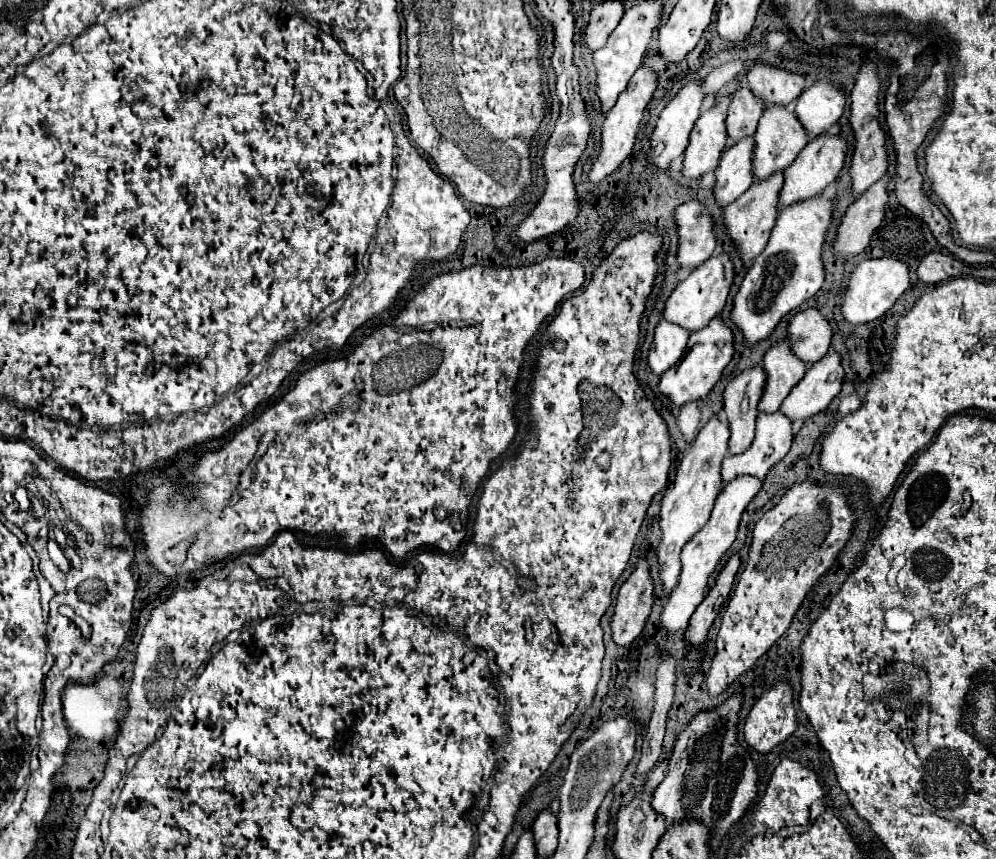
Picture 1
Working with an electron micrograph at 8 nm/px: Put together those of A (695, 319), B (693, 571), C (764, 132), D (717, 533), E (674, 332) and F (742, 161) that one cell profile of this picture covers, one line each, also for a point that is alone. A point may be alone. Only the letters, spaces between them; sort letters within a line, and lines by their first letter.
A
B D
C
E
F

